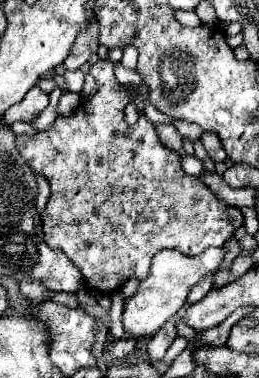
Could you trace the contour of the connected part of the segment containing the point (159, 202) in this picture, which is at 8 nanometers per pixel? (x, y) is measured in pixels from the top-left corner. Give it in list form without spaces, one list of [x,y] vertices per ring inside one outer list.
[[[98,60],[90,66],[98,92],[70,116],[58,116],[48,130],[36,136],[16,138],[20,156],[34,172],[46,176],[52,190],[42,214],[44,242],[50,248],[62,250],[78,266],[86,284],[100,292],[114,292],[130,278],[144,280],[152,256],[164,248],[196,256],[208,246],[224,246],[236,228],[242,226],[240,210],[218,200],[200,178],[188,176],[182,170],[180,156],[160,142],[154,124],[146,116],[140,116],[136,126],[124,122],[124,106],[130,102],[130,94],[126,86],[116,82],[112,66],[114,62],[110,60]]]

